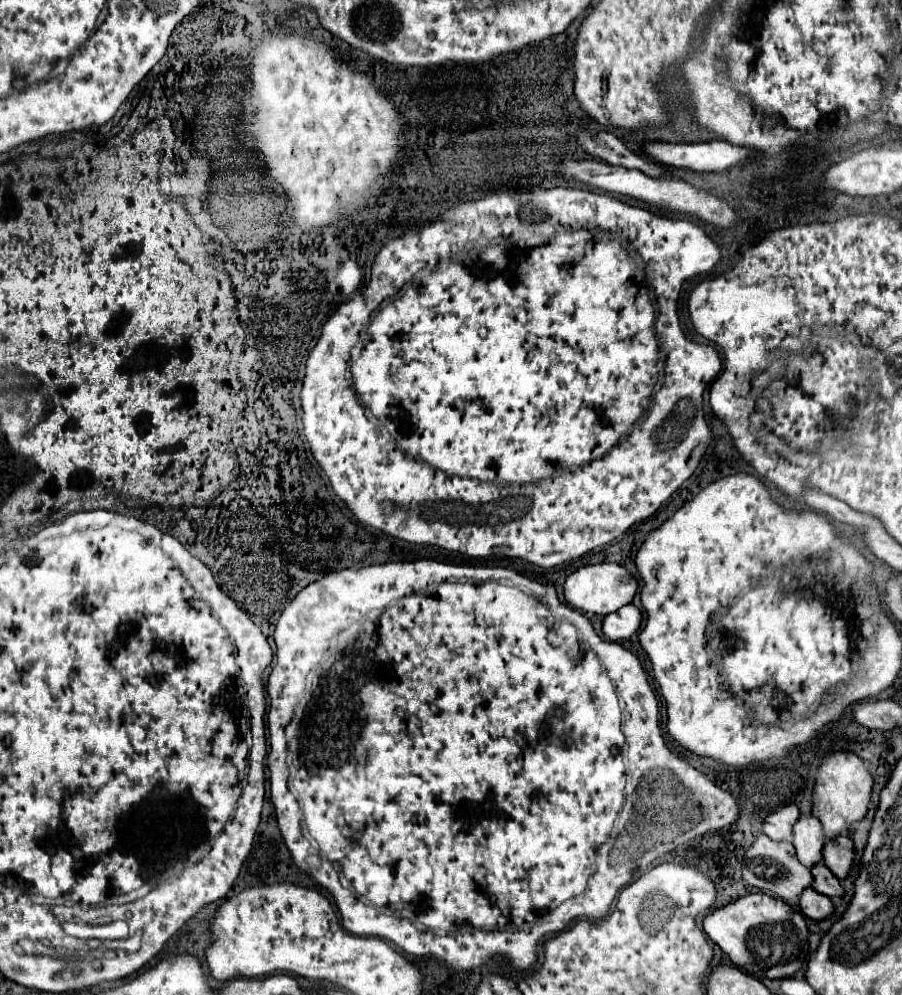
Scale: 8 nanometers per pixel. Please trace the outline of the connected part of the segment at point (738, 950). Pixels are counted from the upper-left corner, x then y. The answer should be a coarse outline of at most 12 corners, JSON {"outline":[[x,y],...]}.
{"outline":[[750,893],[704,917],[706,935],[756,977],[786,979],[808,925]]}

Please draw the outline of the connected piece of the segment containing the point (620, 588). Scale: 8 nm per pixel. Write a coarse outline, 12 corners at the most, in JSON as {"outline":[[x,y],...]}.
{"outline":[[618,563],[586,565],[564,583],[580,611],[628,605],[636,579]]}

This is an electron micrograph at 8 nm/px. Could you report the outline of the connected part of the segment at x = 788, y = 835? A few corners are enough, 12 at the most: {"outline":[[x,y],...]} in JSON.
{"outline":[[790,803],[766,817],[772,841],[792,841],[800,809]]}

